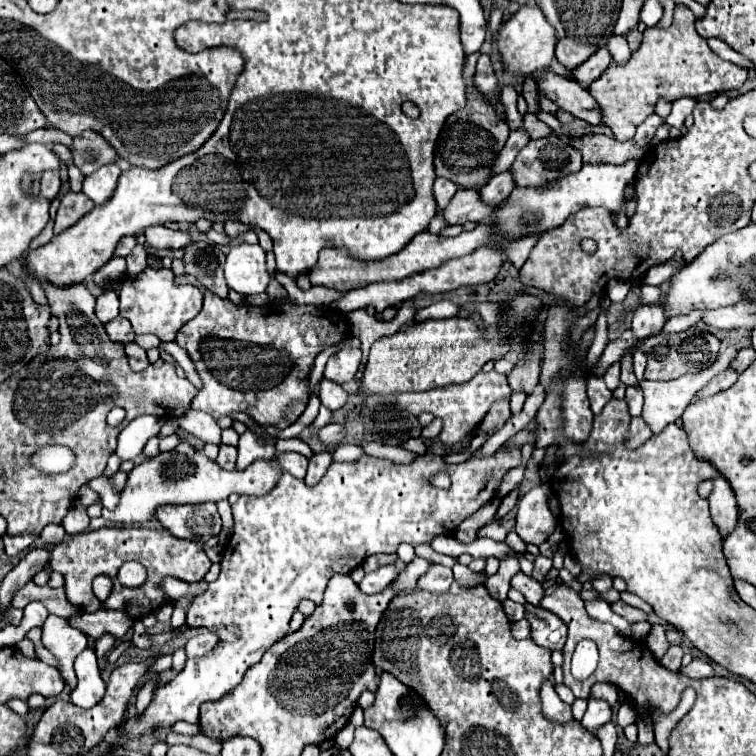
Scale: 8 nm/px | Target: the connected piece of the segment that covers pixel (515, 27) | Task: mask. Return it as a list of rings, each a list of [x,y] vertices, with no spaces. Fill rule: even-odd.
[[[523,5],[501,29],[499,29],[499,51],[501,51],[501,59],[503,65],[509,69],[509,73],[513,75],[529,75],[537,69],[549,67],[549,63],[555,57],[555,45],[557,45],[557,33],[553,29],[553,25],[549,25],[549,21],[545,19],[543,11],[533,5],[527,7]]]

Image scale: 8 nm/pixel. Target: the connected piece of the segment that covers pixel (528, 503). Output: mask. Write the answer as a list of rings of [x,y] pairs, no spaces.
[[[541,483],[539,487],[525,493],[517,505],[517,525],[515,531],[525,543],[541,545],[555,531],[557,519],[547,507],[551,495],[551,485]]]

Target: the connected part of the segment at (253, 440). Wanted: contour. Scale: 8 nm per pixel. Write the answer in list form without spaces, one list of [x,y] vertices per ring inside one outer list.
[[[247,431],[241,435],[239,439],[239,457],[237,457],[237,469],[245,469],[249,467],[253,461],[263,459],[263,461],[271,461],[275,457],[275,447],[263,439],[259,439],[255,433]]]

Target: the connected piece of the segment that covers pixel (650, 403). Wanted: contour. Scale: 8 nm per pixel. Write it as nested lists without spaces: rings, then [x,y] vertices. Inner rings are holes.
[[[723,345],[719,357],[715,359],[715,363],[699,373],[685,373],[683,377],[675,379],[675,381],[641,381],[643,393],[645,393],[645,405],[643,405],[643,419],[645,423],[651,427],[653,433],[661,433],[665,429],[665,425],[677,421],[681,417],[681,413],[685,411],[685,407],[689,405],[689,401],[695,397],[695,393],[699,393],[703,389],[703,385],[707,385],[707,381],[711,381],[711,377],[723,373],[729,369],[731,361],[737,357],[737,351],[741,347],[739,345]]]

